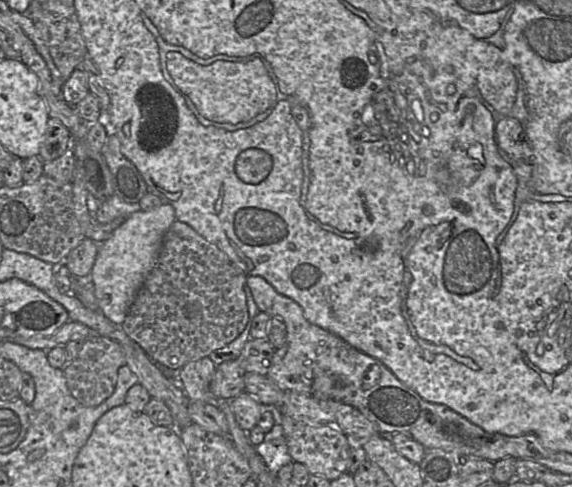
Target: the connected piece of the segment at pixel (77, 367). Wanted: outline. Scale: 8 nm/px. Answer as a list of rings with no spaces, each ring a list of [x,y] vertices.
[[[98,334],[85,340],[77,357],[66,364],[63,371],[72,396],[86,407],[95,407],[113,394],[118,369],[123,365],[126,365],[126,359],[121,346],[115,340]]]

